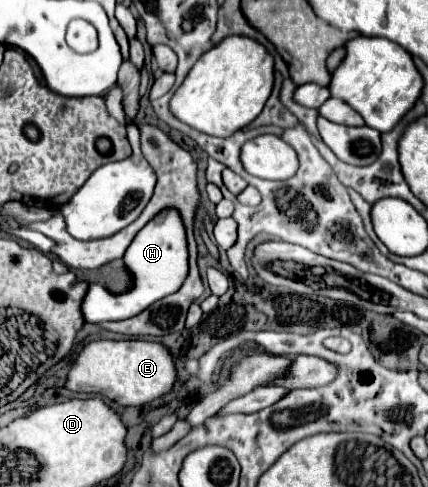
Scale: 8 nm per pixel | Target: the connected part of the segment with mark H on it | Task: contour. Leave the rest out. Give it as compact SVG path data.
M164 211L156 215L142 231L134 237L130 247L124 253L124 265L132 273L132 287L126 295L112 295L98 291L98 285L90 285L88 293L82 301L82 315L88 323L102 321L122 321L138 315L158 299L172 295L180 289L188 275L188 251L186 251L186 233L182 221L178 219L178 211Z

